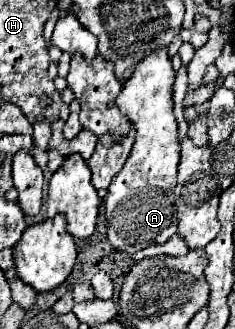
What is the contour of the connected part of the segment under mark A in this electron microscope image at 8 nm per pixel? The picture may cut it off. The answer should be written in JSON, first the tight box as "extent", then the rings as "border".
{"extent":[106,47,180,255],"border":[[[158,47],[148,53],[132,77],[124,83],[116,105],[136,127],[136,143],[132,153],[122,167],[122,171],[112,181],[106,203],[108,219],[108,243],[116,251],[134,255],[136,251],[148,247],[150,243],[166,243],[168,237],[176,233],[176,197],[172,189],[176,187],[180,143],[178,143],[178,121],[174,117],[174,79],[172,59],[168,57],[168,47]]]}

